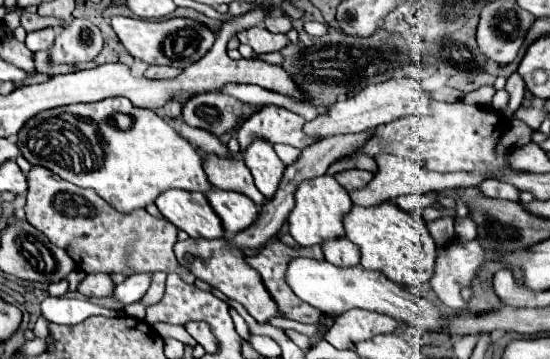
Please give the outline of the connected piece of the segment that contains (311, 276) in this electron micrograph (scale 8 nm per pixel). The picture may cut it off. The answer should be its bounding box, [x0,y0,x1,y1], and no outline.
[285,257,443,331]

